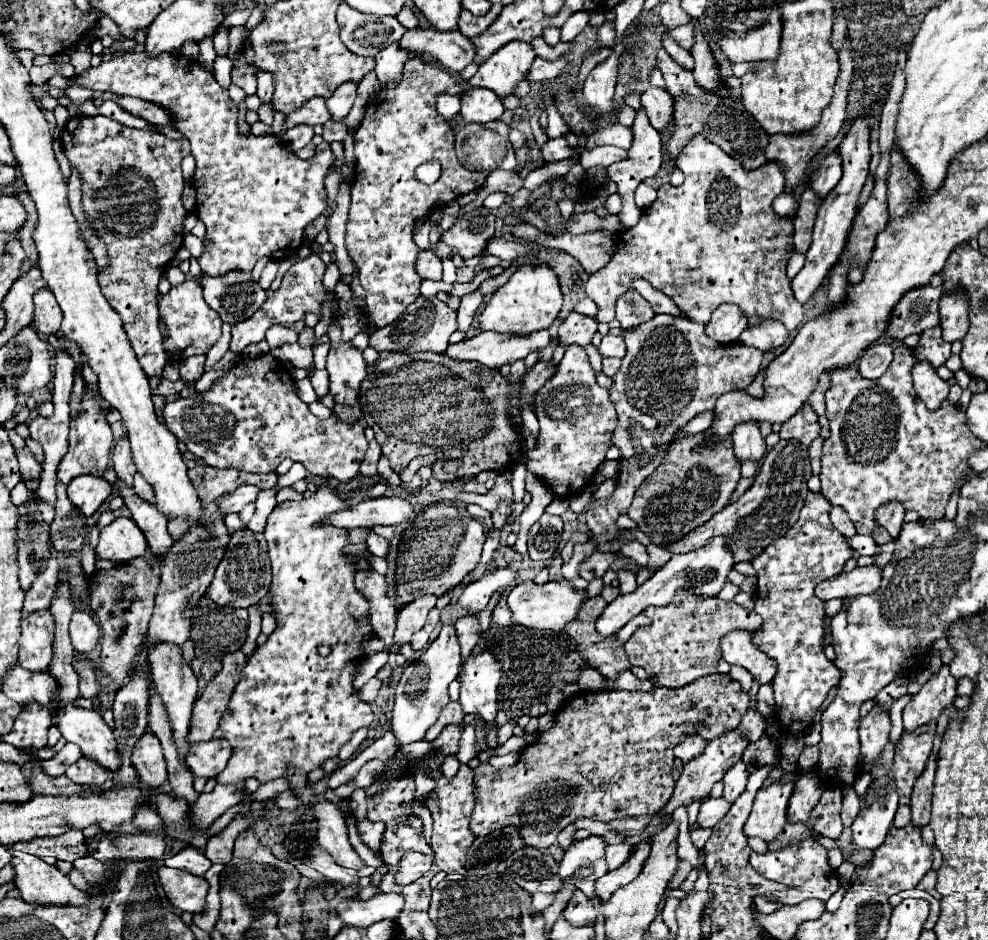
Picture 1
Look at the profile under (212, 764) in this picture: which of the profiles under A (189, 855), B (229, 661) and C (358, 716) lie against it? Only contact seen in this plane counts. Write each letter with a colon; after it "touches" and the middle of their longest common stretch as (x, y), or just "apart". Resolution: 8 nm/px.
A: apart
B: touches (201, 740)
C: touches (230, 755)

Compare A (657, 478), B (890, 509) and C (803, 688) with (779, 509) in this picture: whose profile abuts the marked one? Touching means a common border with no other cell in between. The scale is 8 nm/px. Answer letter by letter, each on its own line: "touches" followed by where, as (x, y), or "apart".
A: touches (694, 528)
B: apart
C: touches (786, 533)

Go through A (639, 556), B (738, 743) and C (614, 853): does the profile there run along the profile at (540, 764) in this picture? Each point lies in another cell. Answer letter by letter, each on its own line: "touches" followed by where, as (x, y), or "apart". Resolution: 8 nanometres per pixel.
A: apart
B: touches (721, 736)
C: apart

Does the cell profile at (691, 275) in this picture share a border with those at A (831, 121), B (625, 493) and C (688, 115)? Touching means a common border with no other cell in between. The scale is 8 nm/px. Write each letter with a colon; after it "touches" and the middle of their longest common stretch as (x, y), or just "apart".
A: touches (783, 173)
B: touches (693, 320)
C: touches (722, 150)

